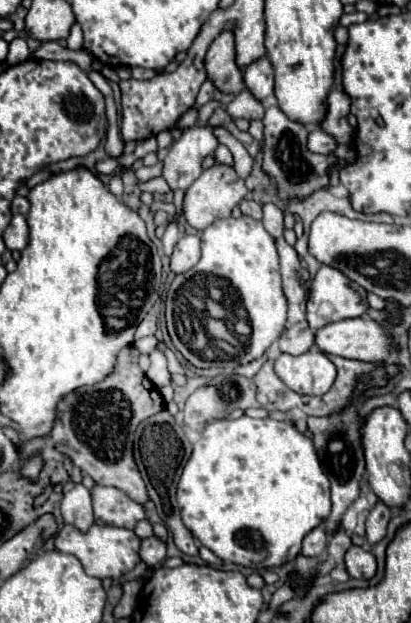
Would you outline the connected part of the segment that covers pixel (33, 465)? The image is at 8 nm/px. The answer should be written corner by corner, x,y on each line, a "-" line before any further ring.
32,457
22,465
22,475
26,477
38,477
38,471
42,467
42,459
40,457

